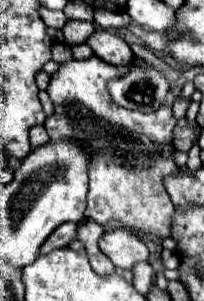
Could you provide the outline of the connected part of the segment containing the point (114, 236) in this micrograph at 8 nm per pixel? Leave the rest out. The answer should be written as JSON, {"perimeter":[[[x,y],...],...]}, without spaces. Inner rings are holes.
{"perimeter":[[[124,228],[106,232],[100,238],[98,246],[118,268],[132,268],[136,262],[148,260],[146,244],[140,238],[136,238],[130,230]]]}

